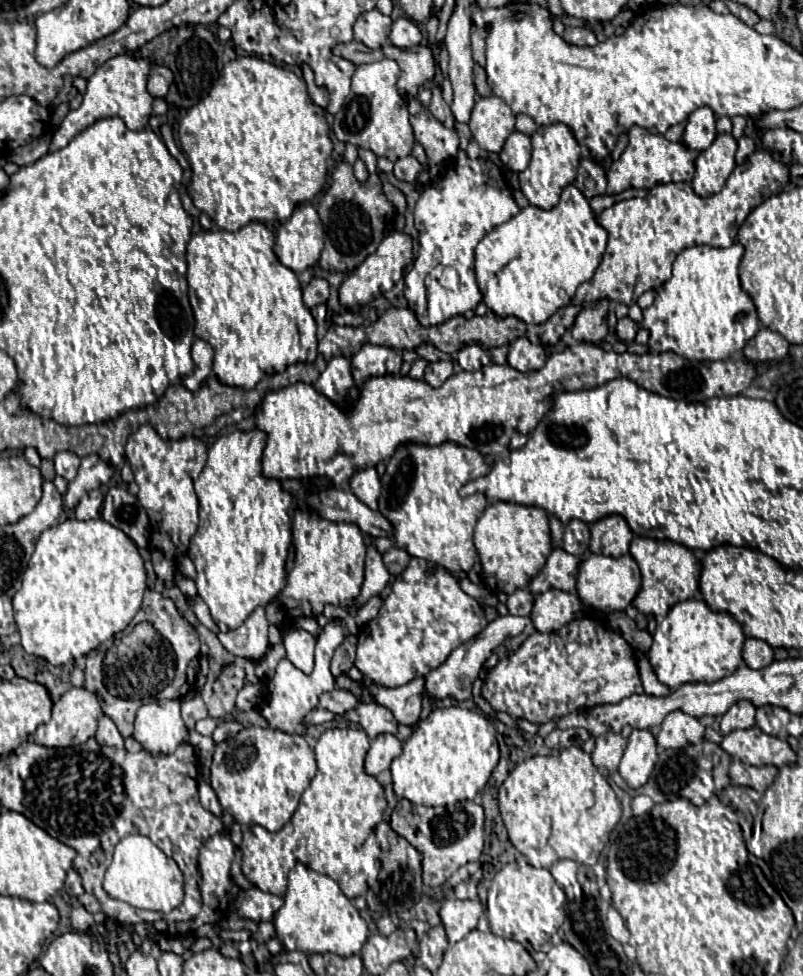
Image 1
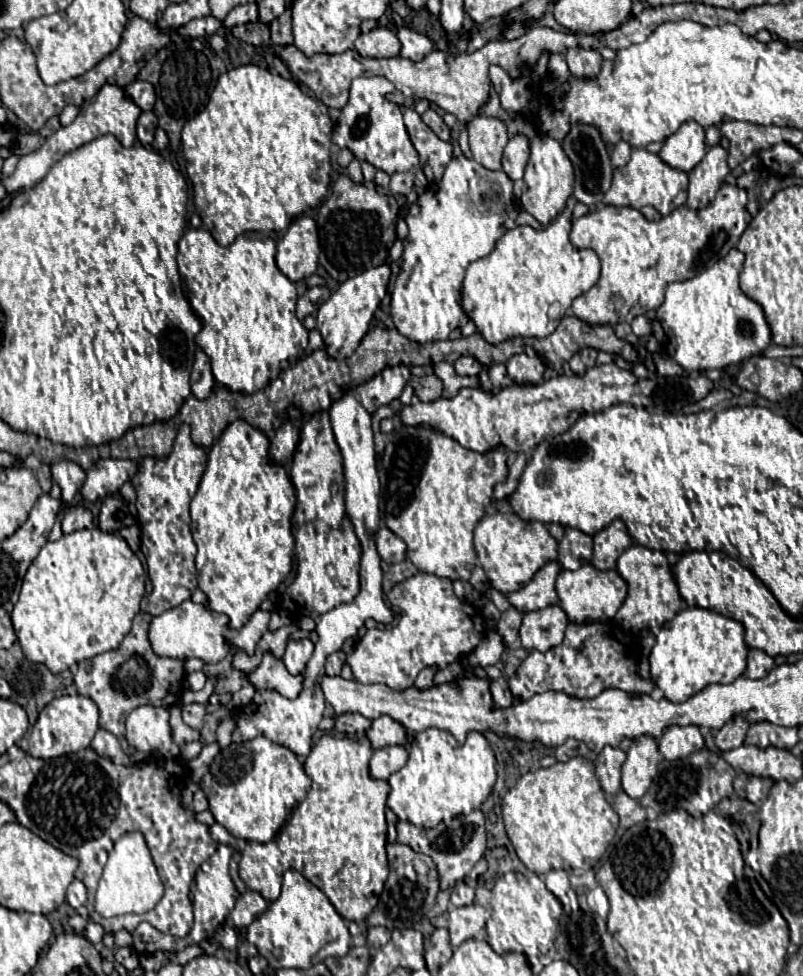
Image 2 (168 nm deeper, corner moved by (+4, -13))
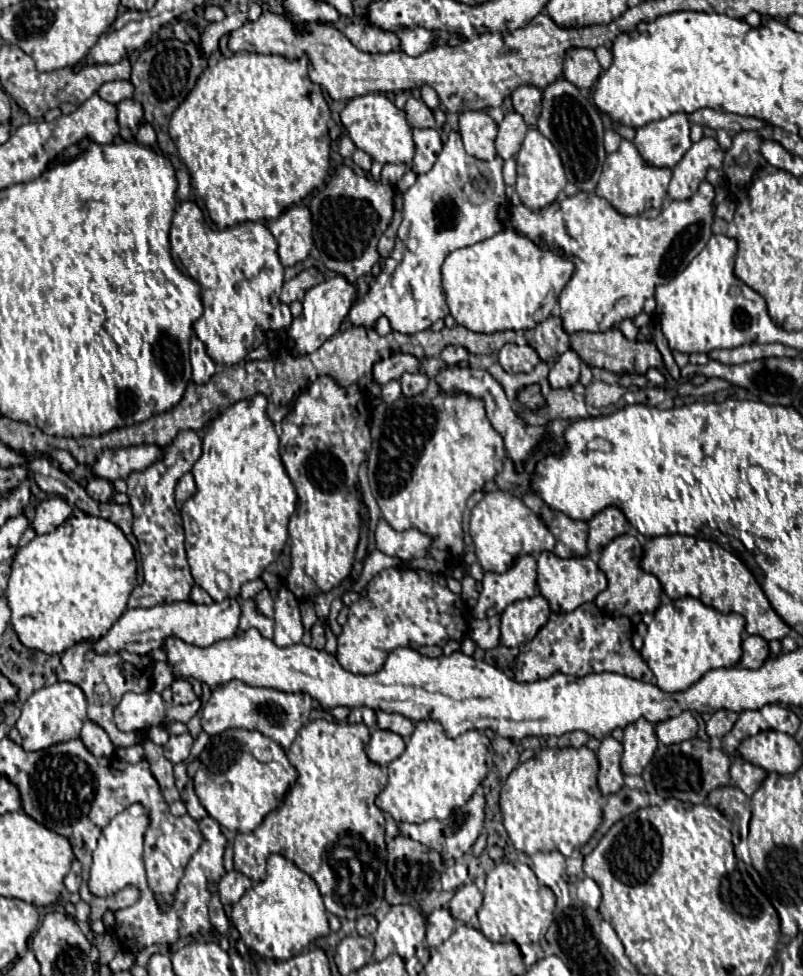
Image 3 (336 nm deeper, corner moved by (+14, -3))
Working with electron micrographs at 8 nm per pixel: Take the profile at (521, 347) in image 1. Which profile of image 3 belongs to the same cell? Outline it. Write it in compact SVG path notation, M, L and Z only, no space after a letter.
M508 343L500 349L498 363L508 373L532 373L534 367L540 363L540 359L530 345Z

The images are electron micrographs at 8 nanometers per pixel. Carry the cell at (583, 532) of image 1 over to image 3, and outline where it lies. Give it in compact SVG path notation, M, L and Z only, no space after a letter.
M556 513L550 525L550 531L556 537L554 553L558 557L584 557L588 553L586 551L586 537L588 537L586 521L576 521L564 513Z

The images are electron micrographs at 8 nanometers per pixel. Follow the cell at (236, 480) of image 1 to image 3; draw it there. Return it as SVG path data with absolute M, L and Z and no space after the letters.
M264 395L234 403L208 425L202 439L202 457L194 463L192 475L196 493L180 509L186 531L186 555L196 585L220 603L226 597L238 597L244 583L258 579L278 559L288 539L288 519L296 507L296 491L282 465L278 435L266 417Z

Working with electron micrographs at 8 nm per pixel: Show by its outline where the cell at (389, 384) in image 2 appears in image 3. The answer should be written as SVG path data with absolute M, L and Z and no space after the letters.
M396 353L374 364L372 377L378 385L386 385L392 379L400 379L402 373L416 373L420 369L420 361L406 353Z

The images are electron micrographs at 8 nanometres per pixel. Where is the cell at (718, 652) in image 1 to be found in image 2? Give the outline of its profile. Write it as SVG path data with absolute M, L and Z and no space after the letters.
M688 607L680 611L672 621L662 625L662 631L656 637L656 645L652 647L650 653L650 673L654 683L664 691L666 699L672 703L682 703L694 693L702 691L706 685L712 683L730 683L736 677L740 677L746 671L746 655L748 655L748 645L744 641L744 625L724 617L720 613L714 613L710 609L702 607Z

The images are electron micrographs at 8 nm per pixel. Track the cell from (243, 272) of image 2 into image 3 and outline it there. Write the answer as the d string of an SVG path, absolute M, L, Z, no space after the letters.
M184 201L184 203L178 203L172 219L170 249L172 249L172 255L176 255L182 267L186 269L188 277L198 281L198 285L202 287L200 295L202 295L204 313L194 323L194 333L206 345L206 351L214 363L236 365L244 361L246 355L254 351L254 345L260 347L262 343L266 343L268 331L284 331L291 324L293 316L290 308L280 301L284 267L276 253L276 241L266 225L248 221L248 223L228 227L224 231L212 231L204 223L200 207L192 201Z

